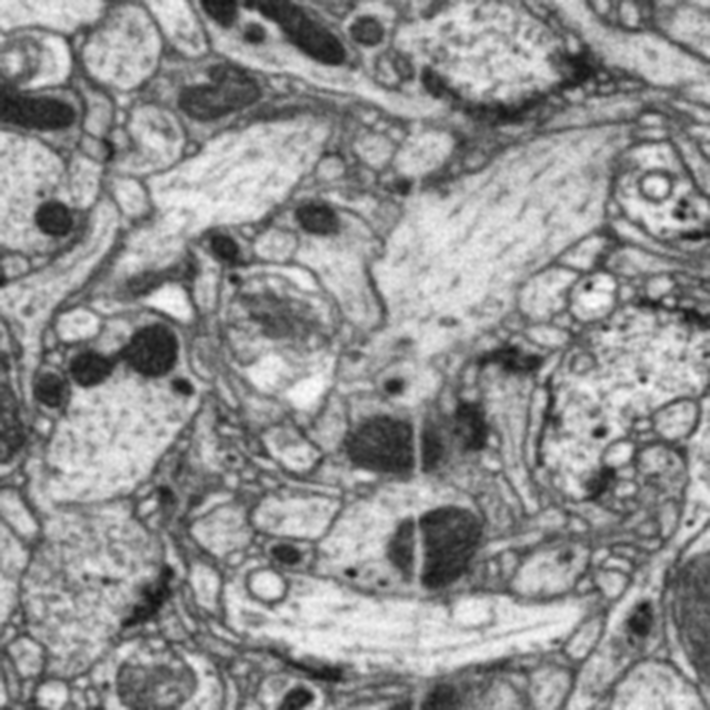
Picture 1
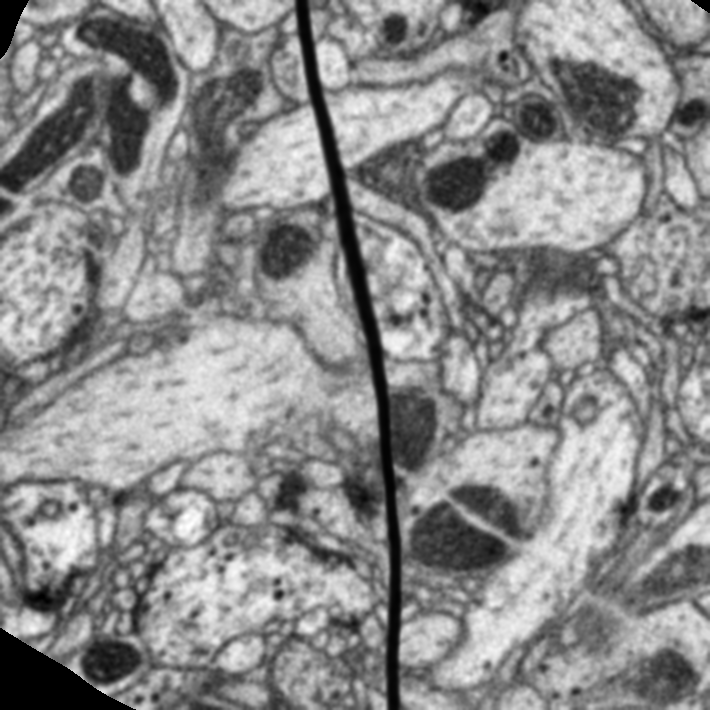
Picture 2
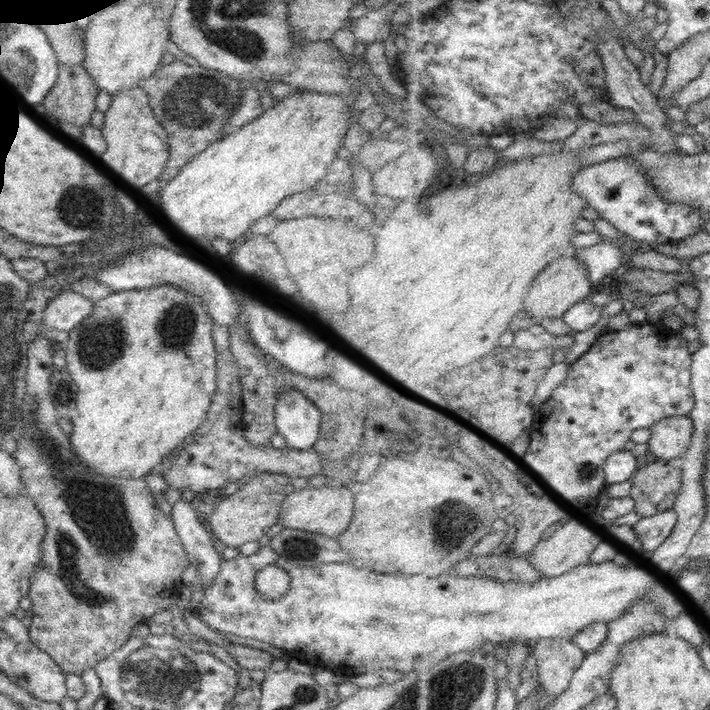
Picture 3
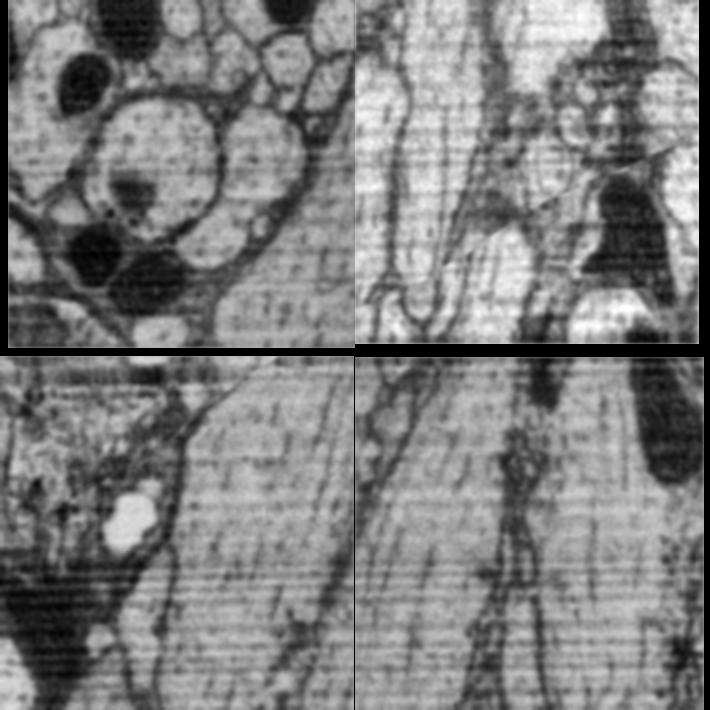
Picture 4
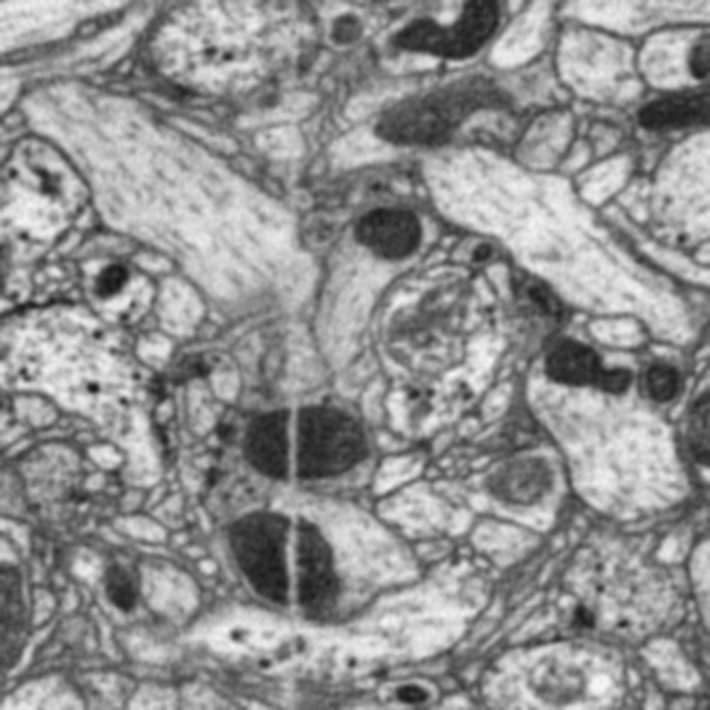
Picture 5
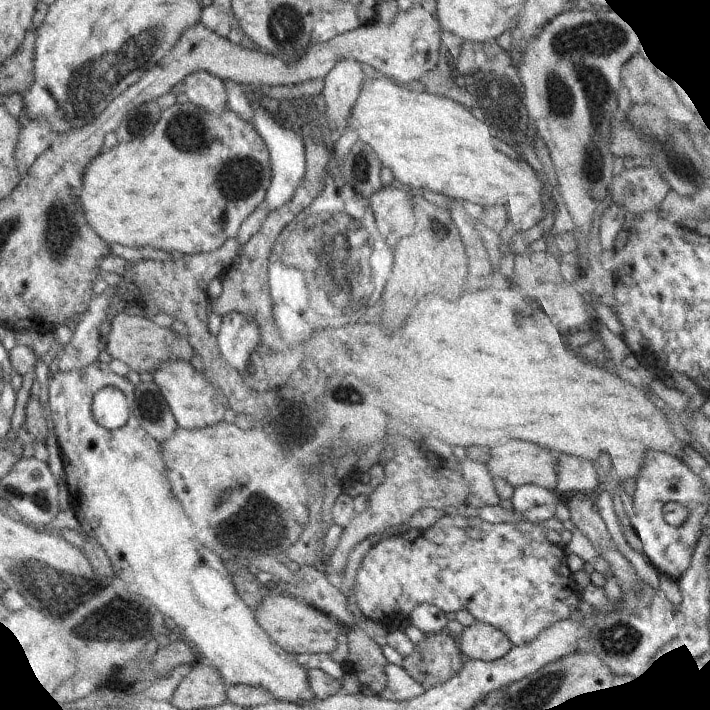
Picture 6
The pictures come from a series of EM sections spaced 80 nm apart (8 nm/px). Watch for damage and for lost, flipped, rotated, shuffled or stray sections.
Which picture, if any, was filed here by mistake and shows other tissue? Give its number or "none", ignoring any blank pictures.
4

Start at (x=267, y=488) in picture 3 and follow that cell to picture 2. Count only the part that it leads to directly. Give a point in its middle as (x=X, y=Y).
(x=578, y=341)

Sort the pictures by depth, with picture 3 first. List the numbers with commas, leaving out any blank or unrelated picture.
3, 6, 1, 2, 5

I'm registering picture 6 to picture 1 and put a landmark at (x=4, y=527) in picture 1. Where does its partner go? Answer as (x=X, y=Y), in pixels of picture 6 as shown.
(x=3, y=160)

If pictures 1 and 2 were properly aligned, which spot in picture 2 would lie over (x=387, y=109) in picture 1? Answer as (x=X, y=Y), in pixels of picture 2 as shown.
(x=141, y=244)

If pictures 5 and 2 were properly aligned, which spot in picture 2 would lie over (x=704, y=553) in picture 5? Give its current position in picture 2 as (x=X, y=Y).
(x=709, y=176)

